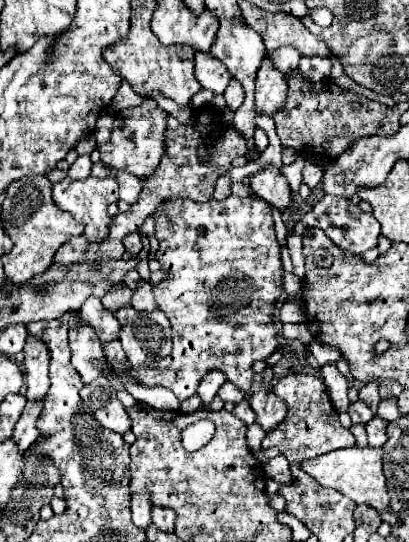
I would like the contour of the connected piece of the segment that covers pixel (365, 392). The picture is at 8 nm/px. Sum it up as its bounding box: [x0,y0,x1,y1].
[360,382,380,414]

